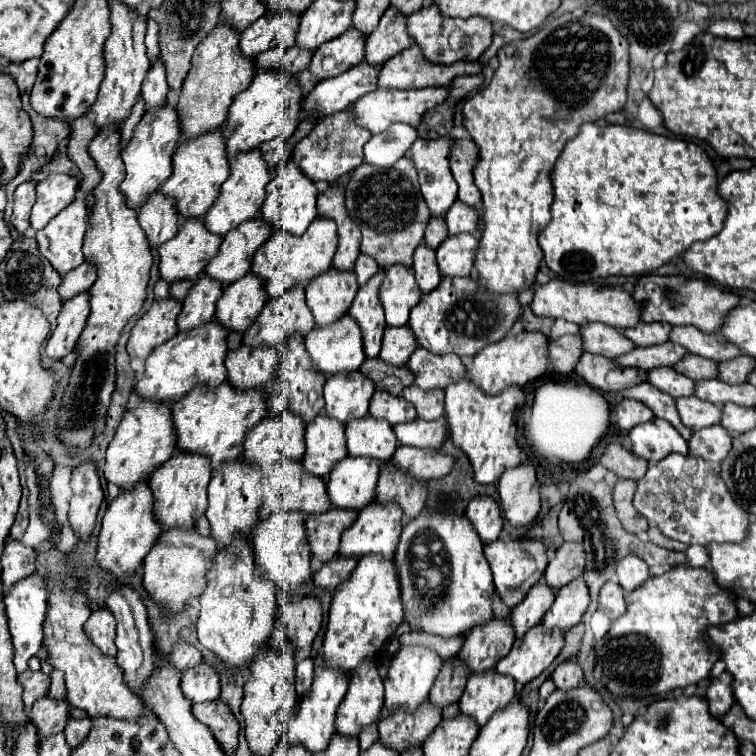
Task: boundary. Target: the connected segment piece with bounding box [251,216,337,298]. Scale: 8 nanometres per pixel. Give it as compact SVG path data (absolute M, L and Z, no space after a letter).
M317 216L313 220L313 224L307 228L305 236L293 236L285 230L277 230L255 252L253 262L251 262L251 272L265 280L265 290L267 290L269 298L281 296L285 290L289 290L297 282L309 284L311 278L329 270L335 250L337 250L337 226L333 224L333 220Z

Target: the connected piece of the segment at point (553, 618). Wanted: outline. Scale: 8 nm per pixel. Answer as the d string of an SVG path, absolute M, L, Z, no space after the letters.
M579 576L557 592L553 606L547 610L541 624L545 628L561 628L565 632L581 622L583 614L589 608L589 602L589 586L583 576Z

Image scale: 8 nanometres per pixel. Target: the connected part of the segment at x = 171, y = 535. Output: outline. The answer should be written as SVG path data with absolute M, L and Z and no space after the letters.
M169 528L161 532L151 552L145 556L143 586L153 600L163 604L173 614L187 608L189 596L199 596L205 590L205 572L215 556L217 542L211 536L201 536L195 528Z

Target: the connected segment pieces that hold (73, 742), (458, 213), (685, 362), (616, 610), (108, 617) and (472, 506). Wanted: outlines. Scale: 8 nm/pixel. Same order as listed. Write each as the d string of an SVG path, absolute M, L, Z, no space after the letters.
M69 720L69 724L65 726L65 738L69 742L71 748L77 748L91 732L91 722L89 720Z
M455 200L449 212L445 214L449 234L461 234L461 232L475 232L479 216L473 206L463 204L461 200Z
M689 354L681 362L675 364L675 370L685 374L685 376L689 376L695 382L699 382L699 380L717 378L717 366L719 364L709 360L709 358L703 358L703 356L697 356L697 354Z
M605 582L599 594L599 610L605 612L611 620L623 616L627 612L625 604L625 592L619 584L615 582Z
M97 608L91 612L85 630L89 634L89 638L93 640L93 644L97 648L103 650L103 654L107 656L115 656L117 654L117 646L115 646L115 618L107 608Z
M475 496L467 506L467 516L485 544L495 542L499 538L503 518L499 504L491 496Z

